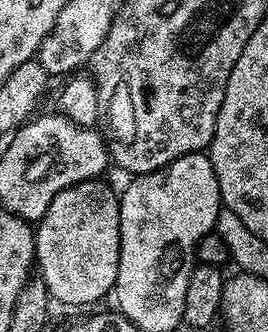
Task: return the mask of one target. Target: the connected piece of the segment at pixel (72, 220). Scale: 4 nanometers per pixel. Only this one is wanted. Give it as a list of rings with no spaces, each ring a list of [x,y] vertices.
[[[103,180],[73,184],[49,204],[45,216],[40,218],[35,230],[35,261],[38,277],[47,286],[48,295],[67,306],[87,306],[110,295],[119,280],[119,200]]]

